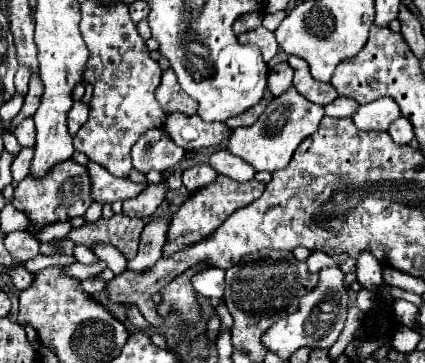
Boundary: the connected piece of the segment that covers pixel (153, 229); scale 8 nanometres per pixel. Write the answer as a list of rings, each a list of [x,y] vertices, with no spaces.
[[[163,219],[151,221],[145,225],[143,233],[141,233],[141,243],[139,243],[139,253],[135,259],[131,259],[127,263],[127,267],[131,271],[145,271],[149,269],[153,263],[157,263],[157,259],[163,253],[163,245],[165,245],[165,235],[167,235],[167,227],[169,223]]]

